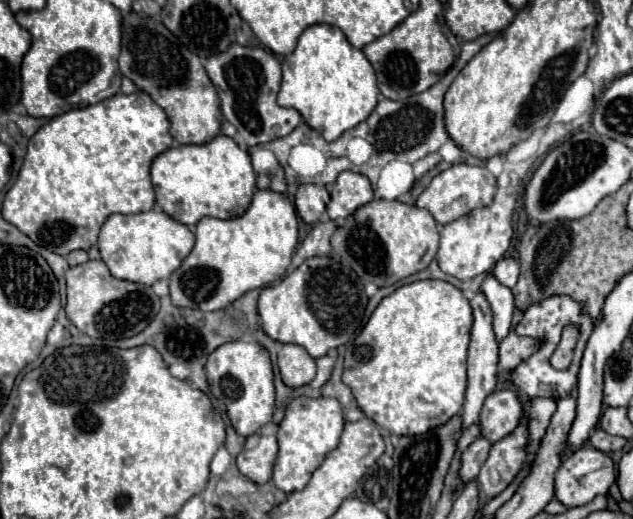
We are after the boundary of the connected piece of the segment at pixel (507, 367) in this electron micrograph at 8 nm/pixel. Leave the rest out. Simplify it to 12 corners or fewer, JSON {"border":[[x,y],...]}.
{"border":[[515,308],[510,335],[500,343],[498,369],[510,373],[538,349],[514,329],[524,312]]}

